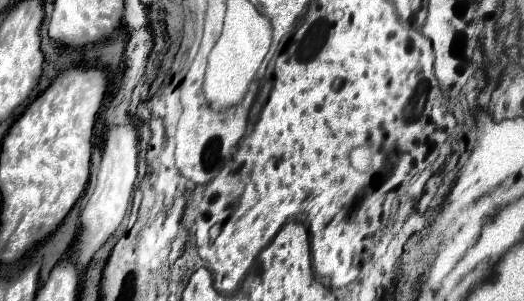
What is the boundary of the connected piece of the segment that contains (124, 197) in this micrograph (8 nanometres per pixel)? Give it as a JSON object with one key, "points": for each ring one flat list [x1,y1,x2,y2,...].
{"points":[[133,125,111,127,105,135,105,147,103,147,101,167,99,167,99,175,97,175,97,185,95,185,95,191,93,191,91,199,87,201,85,209,81,211,81,237,73,251,73,255,77,257,75,261,83,269,89,265,89,261,97,253,97,249,115,233,115,229,119,227,119,223,123,221,123,217,131,205,133,183,137,177,137,153,139,153,137,145,139,145,139,137,137,137,137,129]]}

